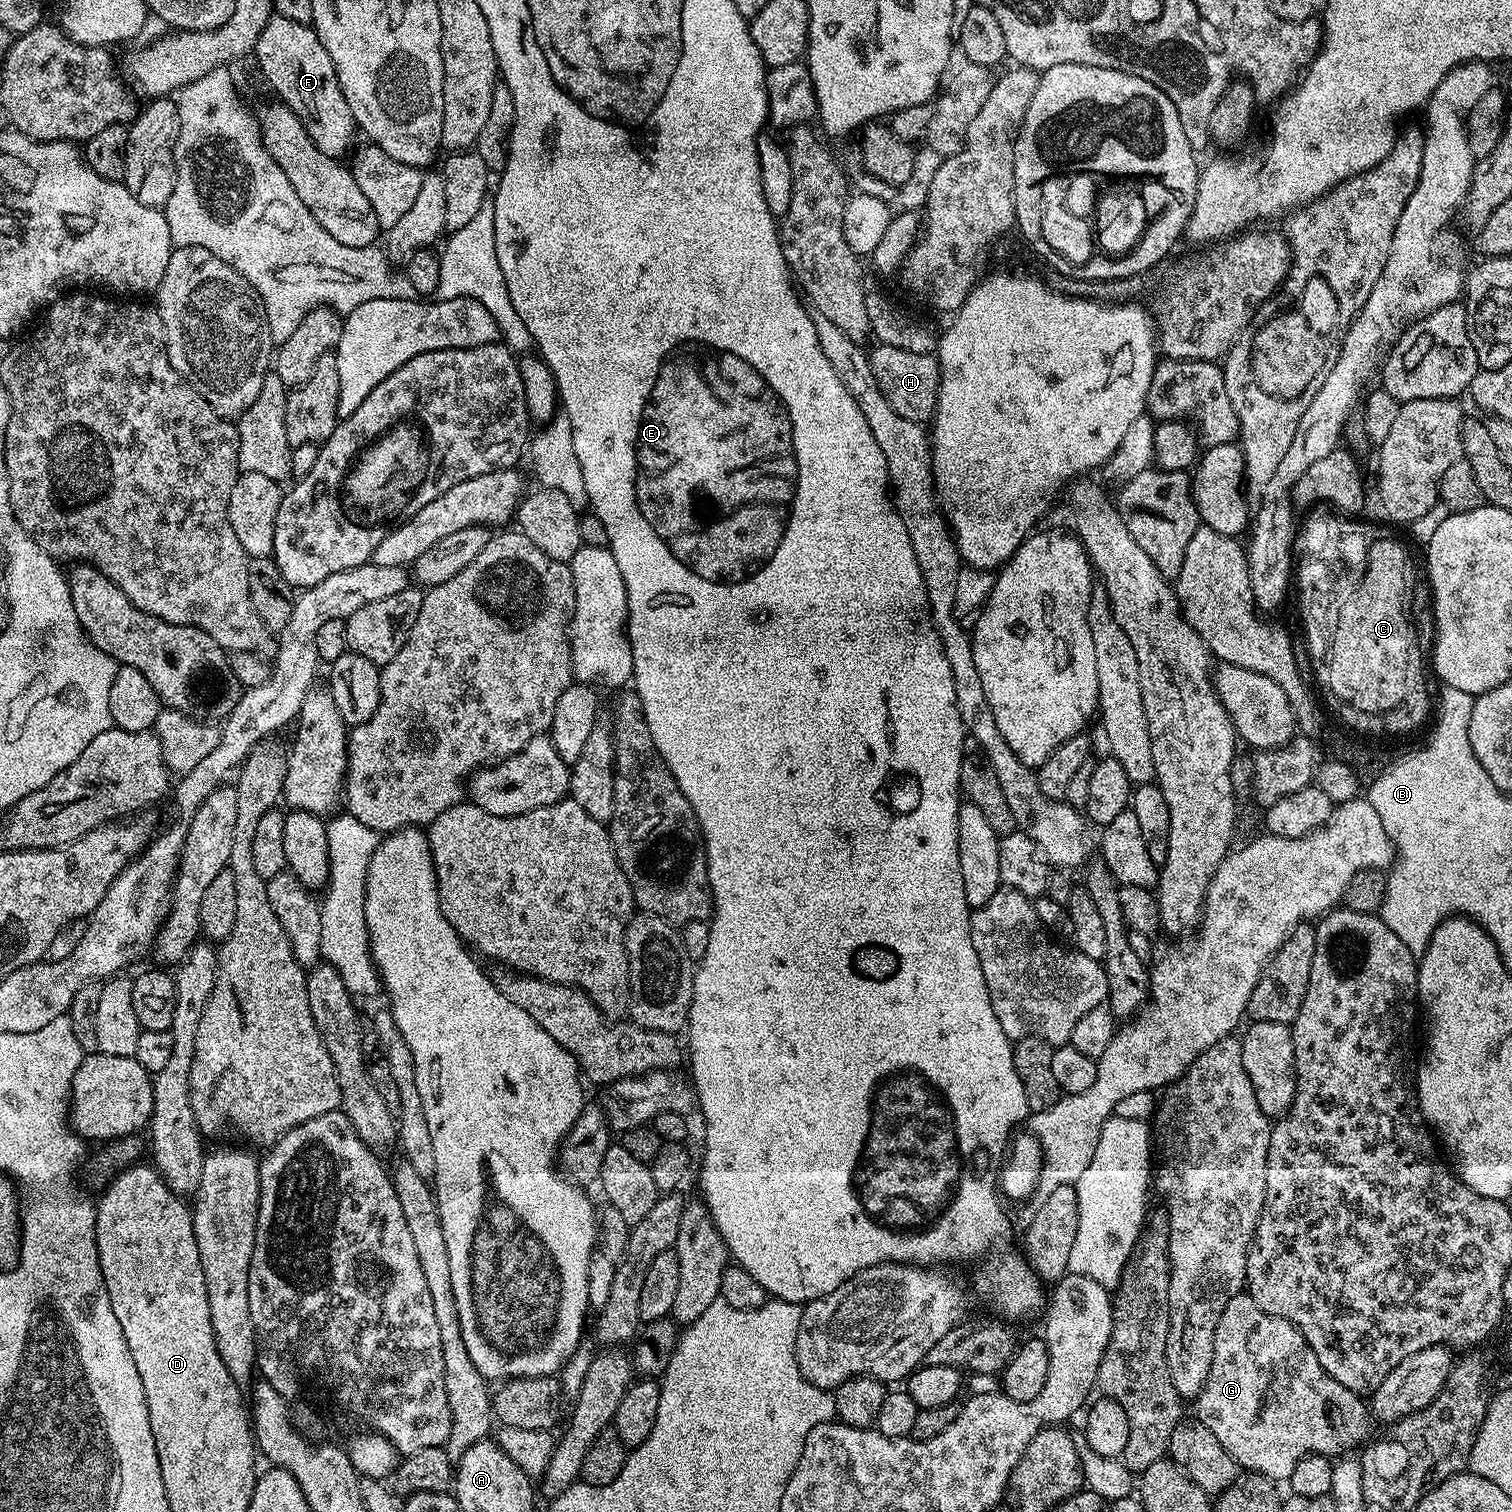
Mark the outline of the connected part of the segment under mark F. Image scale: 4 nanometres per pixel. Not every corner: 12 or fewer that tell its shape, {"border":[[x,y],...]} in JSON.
{"border":[[273,14],[261,74],[314,146],[343,157],[358,129],[315,28]]}

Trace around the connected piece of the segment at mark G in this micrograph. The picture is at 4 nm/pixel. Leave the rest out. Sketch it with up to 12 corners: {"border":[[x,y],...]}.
{"border":[[1228,1300],[1194,1397],[1241,1469],[1287,1481],[1369,1439],[1369,1405],[1287,1318]]}

